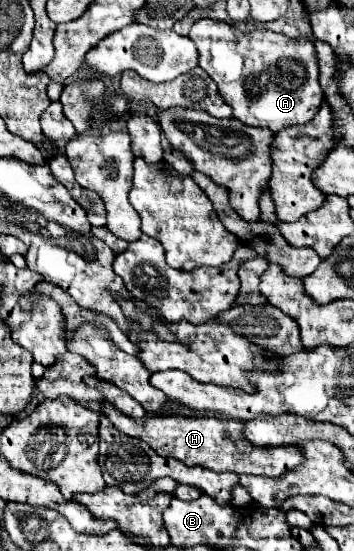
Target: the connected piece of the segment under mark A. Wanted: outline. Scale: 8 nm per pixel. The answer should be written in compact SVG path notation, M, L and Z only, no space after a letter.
M197 21L189 37L199 49L201 69L217 83L221 97L241 123L267 127L277 133L285 127L311 121L319 111L325 95L319 85L313 39L293 39L263 29L241 33L223 21Z

